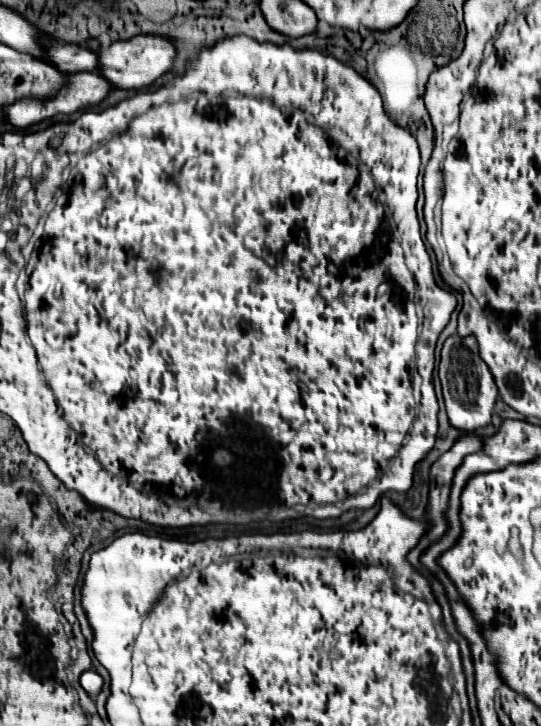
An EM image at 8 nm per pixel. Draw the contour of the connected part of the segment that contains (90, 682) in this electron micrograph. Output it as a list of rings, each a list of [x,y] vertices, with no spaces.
[[[85,671],[83,675],[81,675],[81,679],[79,679],[79,683],[81,683],[81,687],[87,691],[87,695],[91,695],[91,697],[95,697],[99,691],[101,691],[101,687],[103,687],[103,679],[101,679],[101,675],[97,673],[97,671]]]

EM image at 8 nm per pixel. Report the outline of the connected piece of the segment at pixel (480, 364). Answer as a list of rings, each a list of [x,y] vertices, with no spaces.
[[[453,335],[445,341],[441,349],[441,363],[439,363],[439,379],[443,387],[443,399],[447,407],[447,417],[451,427],[473,433],[479,427],[487,427],[491,423],[491,413],[497,401],[497,385],[493,381],[493,375],[485,361],[479,357],[477,345],[473,337],[461,339],[459,335]]]

